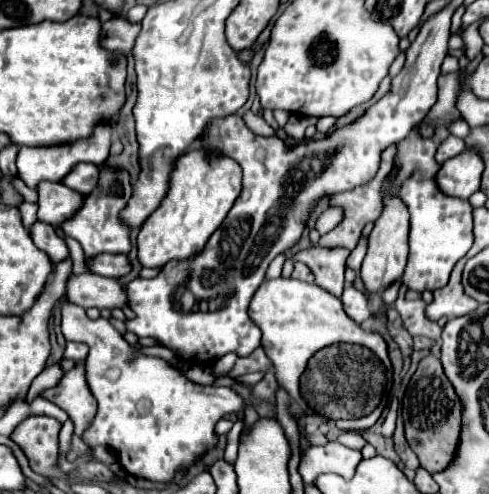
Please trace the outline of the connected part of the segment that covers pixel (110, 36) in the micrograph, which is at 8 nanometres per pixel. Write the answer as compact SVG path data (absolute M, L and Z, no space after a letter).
M116 17L102 25L102 45L106 49L118 49L126 55L132 51L132 43L140 33L140 23L130 23L126 17Z

